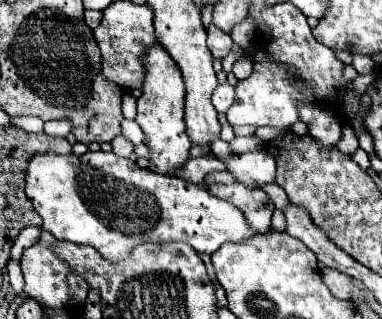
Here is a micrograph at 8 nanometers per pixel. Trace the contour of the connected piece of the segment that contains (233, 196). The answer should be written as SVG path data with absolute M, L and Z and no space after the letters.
M235 181L231 185L211 185L209 193L239 207L247 223L251 223L253 231L265 233L271 229L271 215L275 207L263 189L249 189L243 183Z

